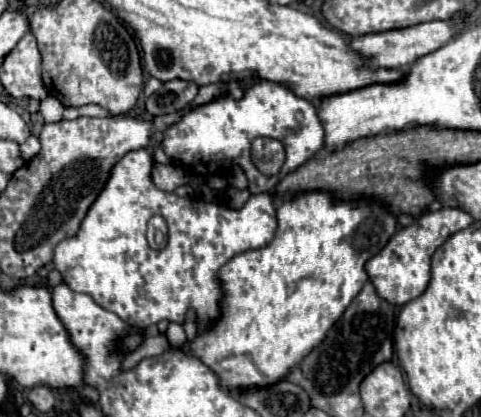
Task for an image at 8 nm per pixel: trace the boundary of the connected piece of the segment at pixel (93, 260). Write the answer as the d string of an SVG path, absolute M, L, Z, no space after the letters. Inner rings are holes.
M137 149L133 153L127 153L113 167L105 189L85 215L79 233L57 245L53 265L73 291L87 293L89 297L93 297L93 301L97 301L97 305L107 311L113 311L129 325L149 329L163 319L183 325L187 309L193 309L197 317L197 333L201 335L221 317L221 303L225 293L217 277L219 269L231 257L251 249L261 249L273 239L277 229L275 193L267 191L251 195L241 209L207 203L197 197L177 197L175 193L167 193L155 187L151 179L153 163L155 161L147 149ZM153 215L161 215L169 227L169 241L163 249L151 249L147 245L147 221Z

